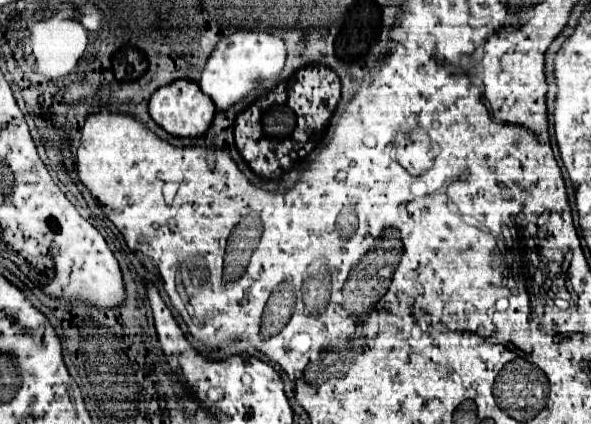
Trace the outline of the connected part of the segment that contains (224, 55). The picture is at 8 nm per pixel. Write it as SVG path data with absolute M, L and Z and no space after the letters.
M238 30L226 36L226 40L220 40L218 48L214 48L214 52L210 54L210 60L206 62L206 68L202 72L200 88L214 100L216 108L226 110L244 96L248 96L248 92L254 90L258 78L276 78L284 68L284 60L286 60L286 46L280 36L268 32Z

